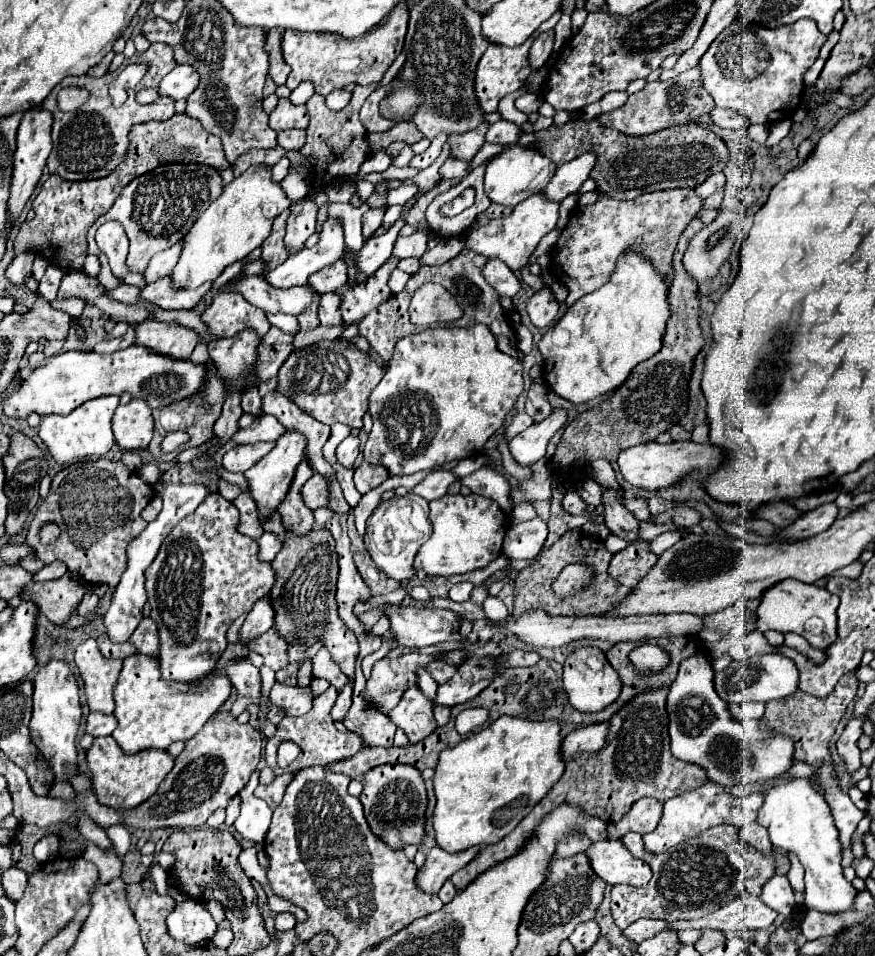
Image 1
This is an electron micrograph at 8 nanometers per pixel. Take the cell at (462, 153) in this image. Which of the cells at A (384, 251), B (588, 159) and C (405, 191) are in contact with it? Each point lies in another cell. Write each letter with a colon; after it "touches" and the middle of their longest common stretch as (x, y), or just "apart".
A: apart
B: apart
C: apart

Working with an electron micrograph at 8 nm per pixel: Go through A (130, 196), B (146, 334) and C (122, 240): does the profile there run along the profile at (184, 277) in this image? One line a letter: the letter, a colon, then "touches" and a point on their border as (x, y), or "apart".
A: touches (203, 212)
B: apart
C: apart

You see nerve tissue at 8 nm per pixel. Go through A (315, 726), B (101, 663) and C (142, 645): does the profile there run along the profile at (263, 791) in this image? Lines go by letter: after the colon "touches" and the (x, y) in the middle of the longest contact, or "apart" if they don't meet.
A: touches (284, 773)
B: apart
C: apart

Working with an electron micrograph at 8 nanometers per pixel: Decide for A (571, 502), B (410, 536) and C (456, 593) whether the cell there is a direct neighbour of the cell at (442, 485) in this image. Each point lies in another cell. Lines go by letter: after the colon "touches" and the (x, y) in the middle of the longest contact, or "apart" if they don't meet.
A: apart
B: touches (420, 496)
C: apart

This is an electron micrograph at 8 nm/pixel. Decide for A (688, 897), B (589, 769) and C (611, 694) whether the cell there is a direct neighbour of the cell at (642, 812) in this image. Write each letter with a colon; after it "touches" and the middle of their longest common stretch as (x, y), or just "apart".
A: touches (632, 831)
B: touches (634, 803)
C: apart

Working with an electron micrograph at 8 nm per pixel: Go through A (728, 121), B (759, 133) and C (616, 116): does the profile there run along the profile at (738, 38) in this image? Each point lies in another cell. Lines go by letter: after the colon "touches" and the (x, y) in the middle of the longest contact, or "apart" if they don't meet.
A: touches (735, 111)
B: touches (758, 123)
C: touches (705, 88)

